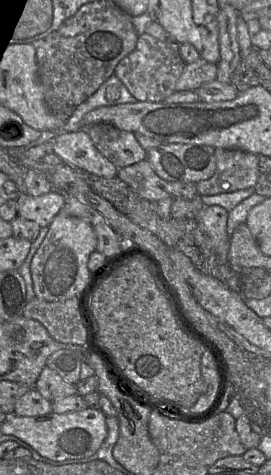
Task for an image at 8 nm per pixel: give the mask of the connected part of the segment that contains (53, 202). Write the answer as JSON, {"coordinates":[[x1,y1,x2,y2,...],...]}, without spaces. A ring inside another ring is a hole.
{"coordinates":[[54,190,38,197,20,194,17,203,18,217,34,221,41,228,48,228,64,207,65,199,60,192]]}

